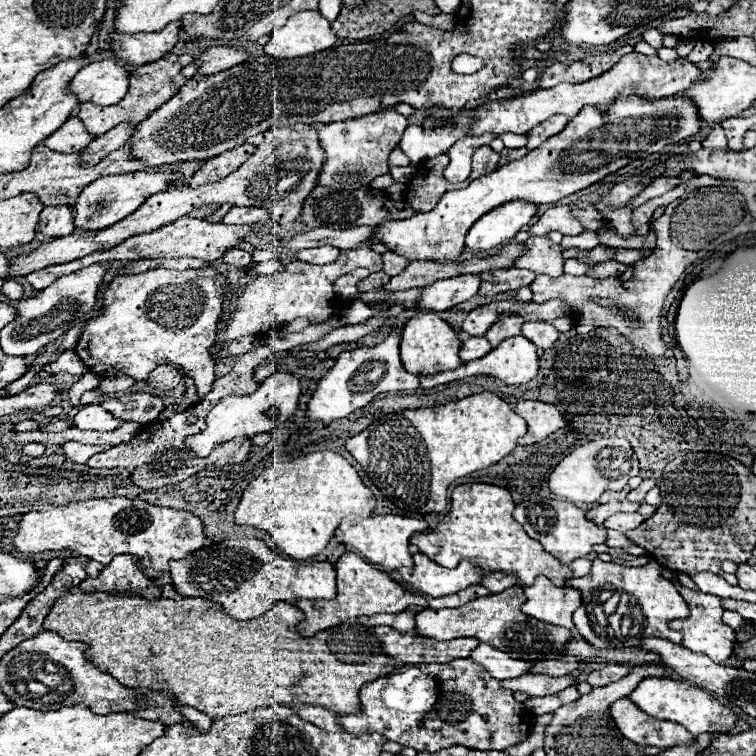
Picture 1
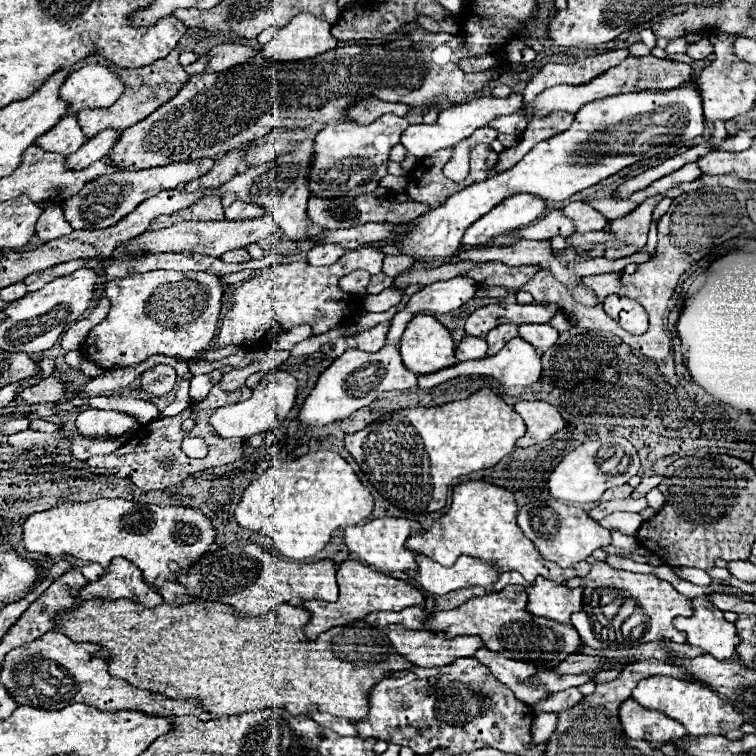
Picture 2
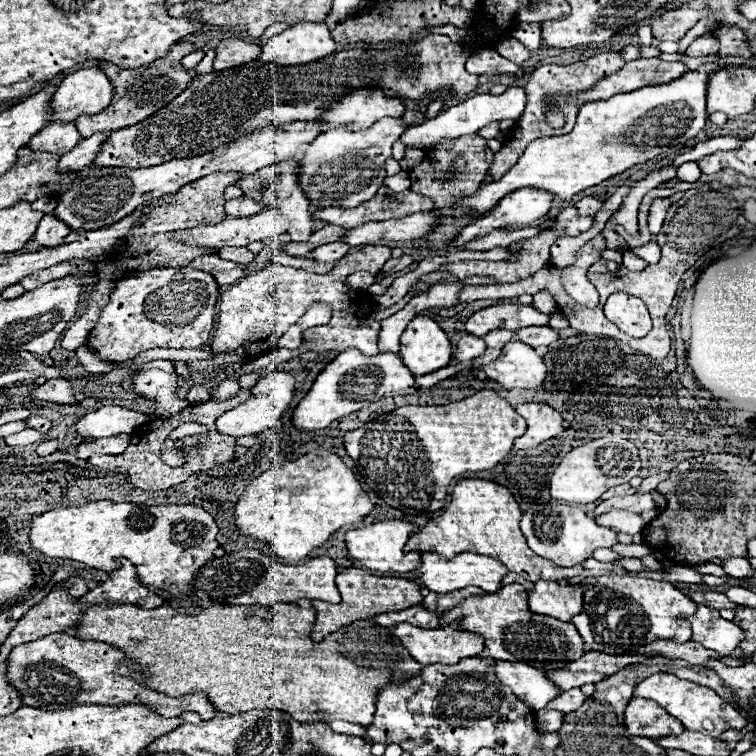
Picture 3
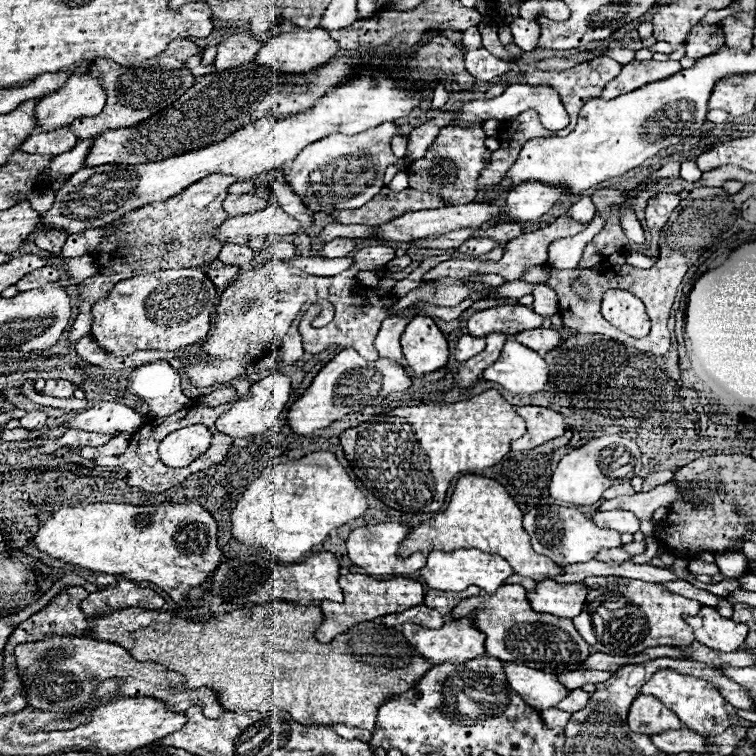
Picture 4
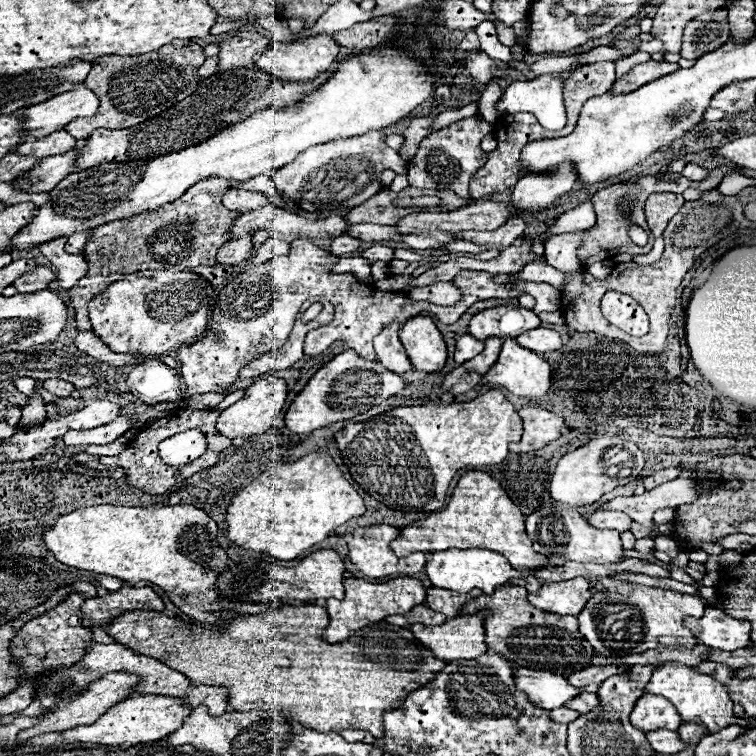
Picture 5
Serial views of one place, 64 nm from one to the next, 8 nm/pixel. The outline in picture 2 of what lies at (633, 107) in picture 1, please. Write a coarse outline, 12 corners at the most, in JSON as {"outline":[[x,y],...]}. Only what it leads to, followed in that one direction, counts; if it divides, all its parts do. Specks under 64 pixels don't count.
{"outline":[[696,78],[584,104],[570,130],[396,240],[450,258],[512,194],[550,202],[700,136]]}

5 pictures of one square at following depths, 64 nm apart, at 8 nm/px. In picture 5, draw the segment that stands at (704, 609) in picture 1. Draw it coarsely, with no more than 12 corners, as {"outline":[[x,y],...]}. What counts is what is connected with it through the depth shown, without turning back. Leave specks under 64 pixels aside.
{"outline":[[712,606],[684,626],[700,642],[732,652],[752,644],[748,620]]}

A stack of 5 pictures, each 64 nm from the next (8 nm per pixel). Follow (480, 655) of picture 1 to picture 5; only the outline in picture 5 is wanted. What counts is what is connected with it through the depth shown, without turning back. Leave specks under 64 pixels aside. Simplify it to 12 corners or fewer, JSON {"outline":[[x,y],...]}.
{"outline":[[516,670],[518,690],[546,710],[584,692],[564,676]]}

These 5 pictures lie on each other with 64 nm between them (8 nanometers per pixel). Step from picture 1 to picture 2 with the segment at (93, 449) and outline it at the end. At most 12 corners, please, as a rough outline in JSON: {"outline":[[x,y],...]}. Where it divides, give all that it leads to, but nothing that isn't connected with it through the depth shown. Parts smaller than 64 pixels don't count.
{"outline":[[128,438],[76,440],[70,450],[76,460],[112,454]]}

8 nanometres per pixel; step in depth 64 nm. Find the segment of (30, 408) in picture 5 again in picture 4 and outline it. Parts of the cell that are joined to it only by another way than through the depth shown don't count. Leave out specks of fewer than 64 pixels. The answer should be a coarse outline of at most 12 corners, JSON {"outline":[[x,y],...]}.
{"outline":[[30,410],[20,418],[28,430],[46,428],[46,412]]}

